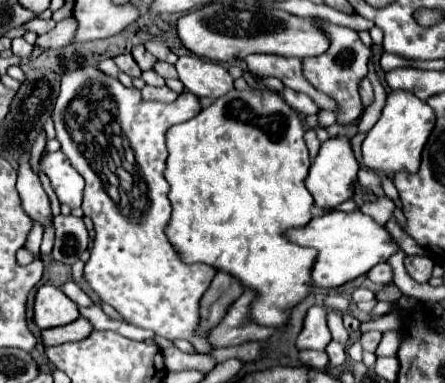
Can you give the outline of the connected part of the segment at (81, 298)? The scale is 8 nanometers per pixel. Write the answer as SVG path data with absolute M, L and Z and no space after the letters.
M66 281L66 285L64 287L60 287L62 291L64 291L64 295L66 297L70 297L78 307L88 307L88 305L92 305L92 301L90 301L90 297L74 283L74 281Z

